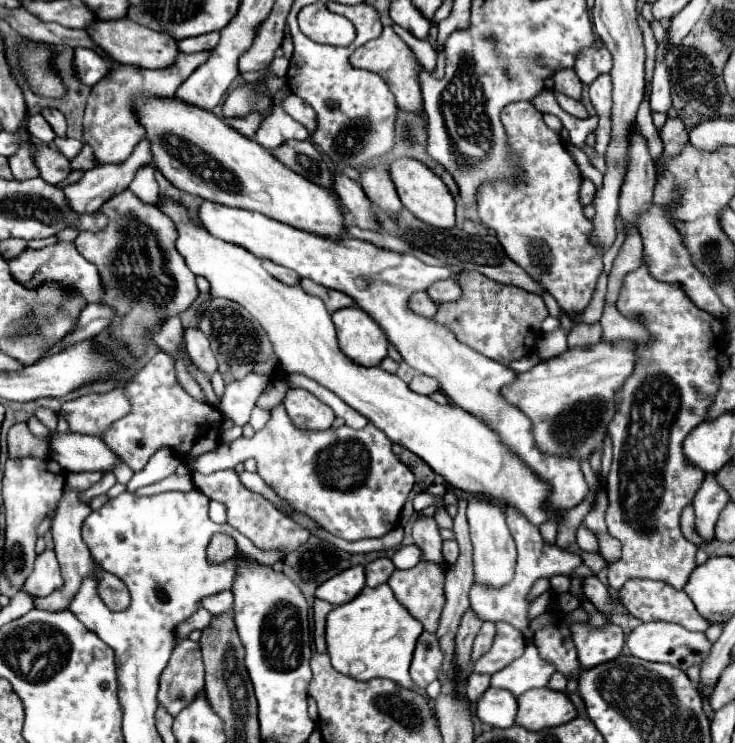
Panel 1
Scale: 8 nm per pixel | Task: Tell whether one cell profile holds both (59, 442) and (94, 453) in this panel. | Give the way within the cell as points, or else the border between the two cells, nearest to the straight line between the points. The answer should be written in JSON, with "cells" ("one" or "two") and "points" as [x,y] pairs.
{"cells":"one","points":[[93,452]]}

